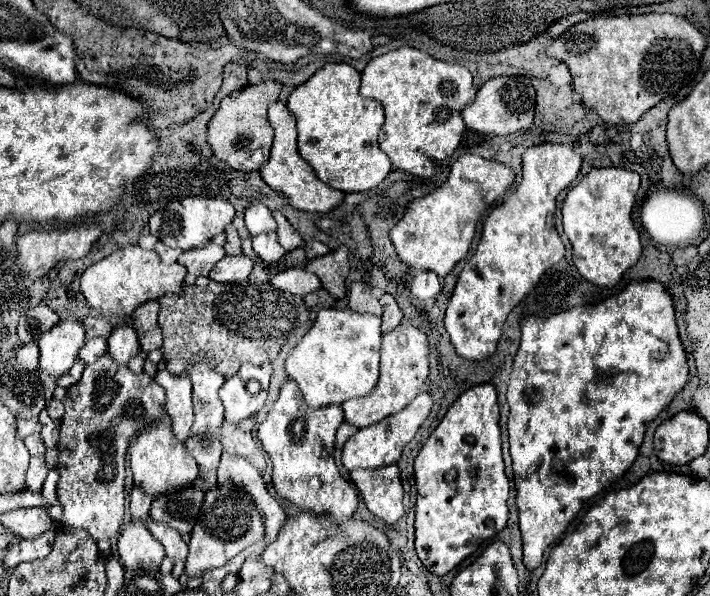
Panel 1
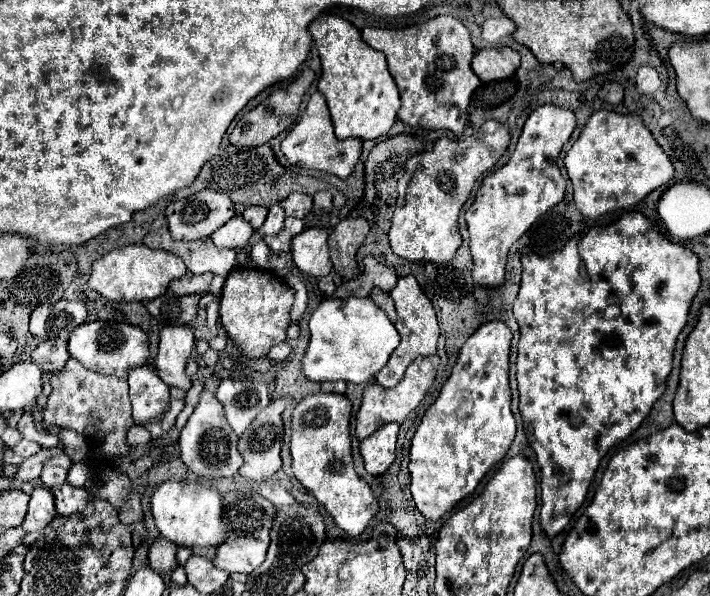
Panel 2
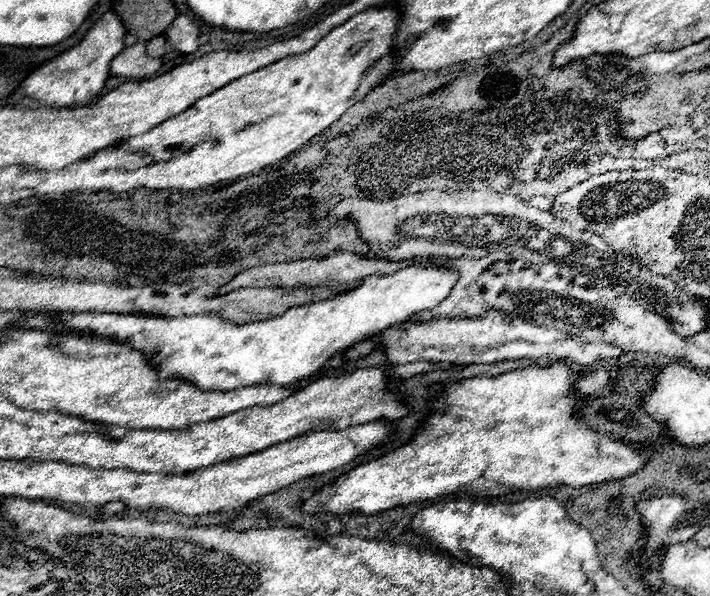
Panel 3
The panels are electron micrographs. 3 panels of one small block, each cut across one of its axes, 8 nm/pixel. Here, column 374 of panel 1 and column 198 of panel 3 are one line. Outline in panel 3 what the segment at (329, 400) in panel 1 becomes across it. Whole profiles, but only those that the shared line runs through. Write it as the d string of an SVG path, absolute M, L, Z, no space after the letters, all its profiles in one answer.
M434 264L430 268L414 266L398 270L390 276L368 276L358 288L338 294L332 300L322 300L316 304L290 308L284 316L268 318L252 324L232 324L218 320L216 314L202 316L180 316L180 318L138 318L138 316L122 316L122 314L106 314L106 312L62 312L62 318L74 328L94 328L96 340L122 342L130 344L136 350L152 352L160 348L160 376L162 378L184 378L196 384L202 390L236 390L248 384L256 384L262 380L270 380L272 384L292 384L294 380L304 380L310 374L318 372L328 358L336 352L358 344L360 340L390 328L392 324L404 324L418 310L438 306L452 290L458 274L450 272L444 264Z

